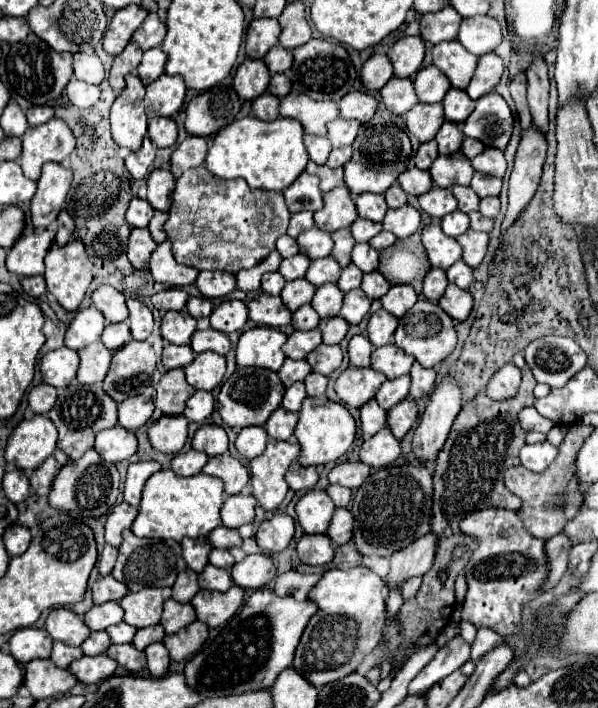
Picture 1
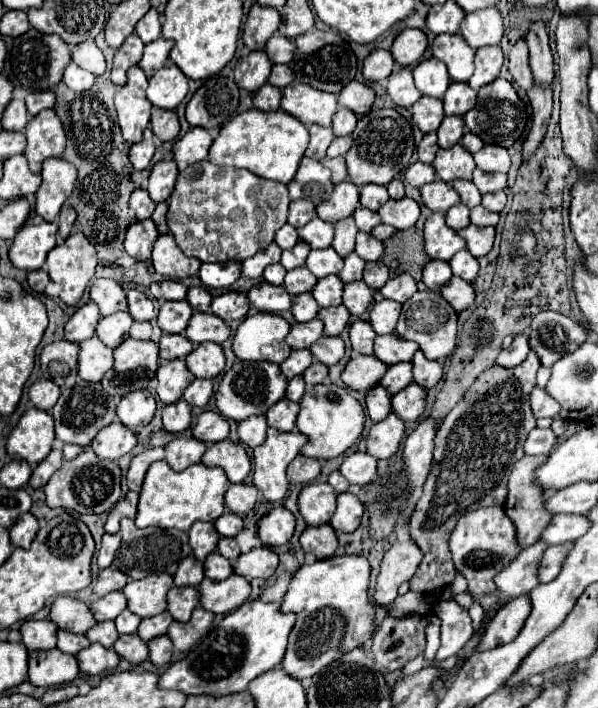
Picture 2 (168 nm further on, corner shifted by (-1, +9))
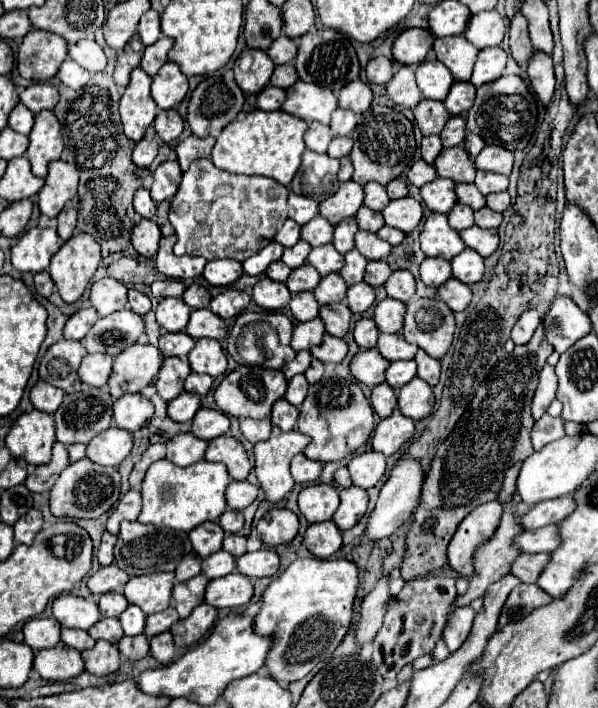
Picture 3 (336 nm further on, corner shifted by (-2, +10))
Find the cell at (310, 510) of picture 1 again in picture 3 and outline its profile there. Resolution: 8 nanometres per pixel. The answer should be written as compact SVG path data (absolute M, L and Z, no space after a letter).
M308 485L298 495L300 513L308 523L320 523L332 519L340 505L338 489L334 485Z

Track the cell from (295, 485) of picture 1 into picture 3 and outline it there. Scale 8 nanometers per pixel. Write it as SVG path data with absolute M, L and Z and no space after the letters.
M298 453L294 459L292 459L292 477L296 483L302 483L302 485L308 485L308 483L314 483L322 473L322 463L316 463L308 457L304 457L302 453Z

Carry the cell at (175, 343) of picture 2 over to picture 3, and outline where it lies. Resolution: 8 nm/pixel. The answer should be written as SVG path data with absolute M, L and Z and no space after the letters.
M166 333L160 337L160 351L164 357L184 357L194 347L194 339L186 333Z

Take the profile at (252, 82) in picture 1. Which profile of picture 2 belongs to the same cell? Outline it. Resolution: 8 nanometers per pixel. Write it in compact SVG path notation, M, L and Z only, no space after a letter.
M249 52L235 64L235 82L247 92L257 92L271 74L271 62L265 52Z

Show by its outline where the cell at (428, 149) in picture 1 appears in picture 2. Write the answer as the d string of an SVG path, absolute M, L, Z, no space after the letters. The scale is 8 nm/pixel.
M431 132L431 134L425 134L417 146L417 158L425 164L431 164L435 154L437 154L439 146L437 146L437 134Z

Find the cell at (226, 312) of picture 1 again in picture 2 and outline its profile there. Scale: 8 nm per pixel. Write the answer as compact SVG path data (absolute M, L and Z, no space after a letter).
M235 290L225 292L213 300L211 312L225 322L243 320L249 312L249 298L243 292L235 292Z

